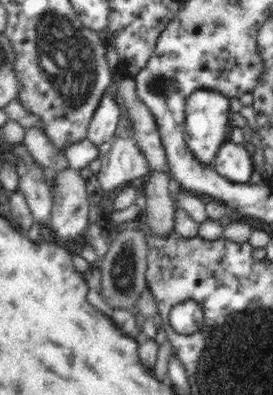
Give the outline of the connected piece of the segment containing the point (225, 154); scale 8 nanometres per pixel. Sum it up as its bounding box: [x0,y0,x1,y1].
[212,139,253,182]

